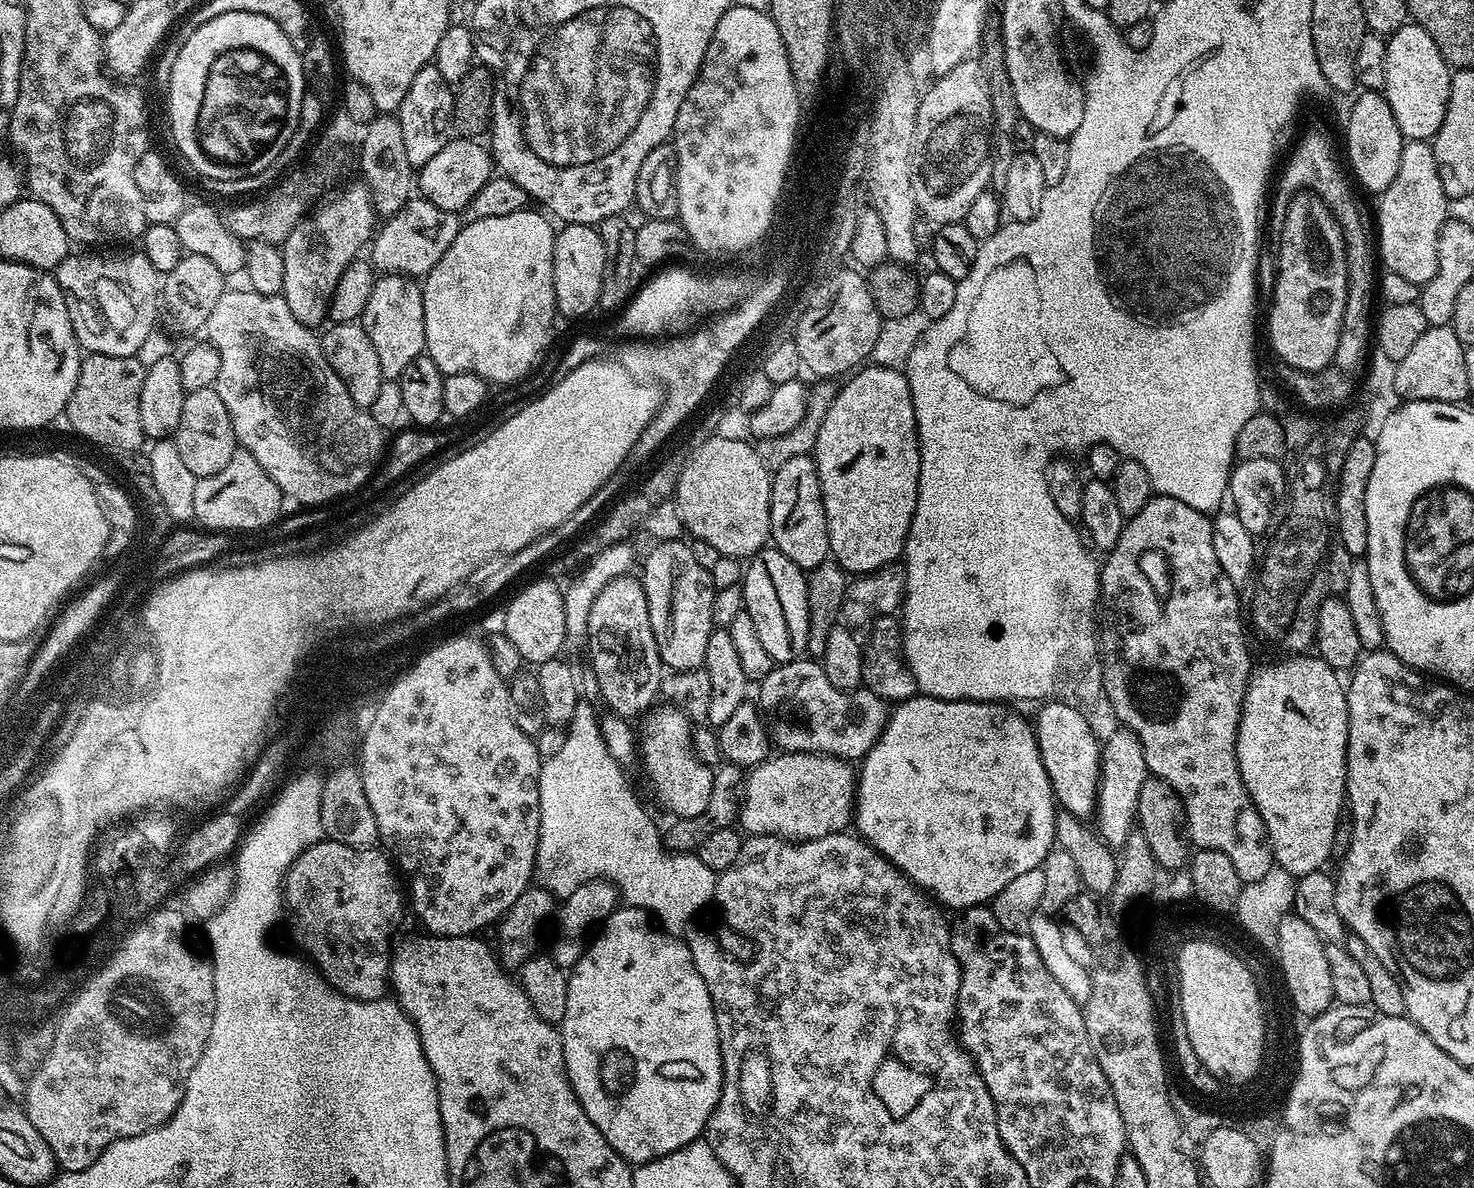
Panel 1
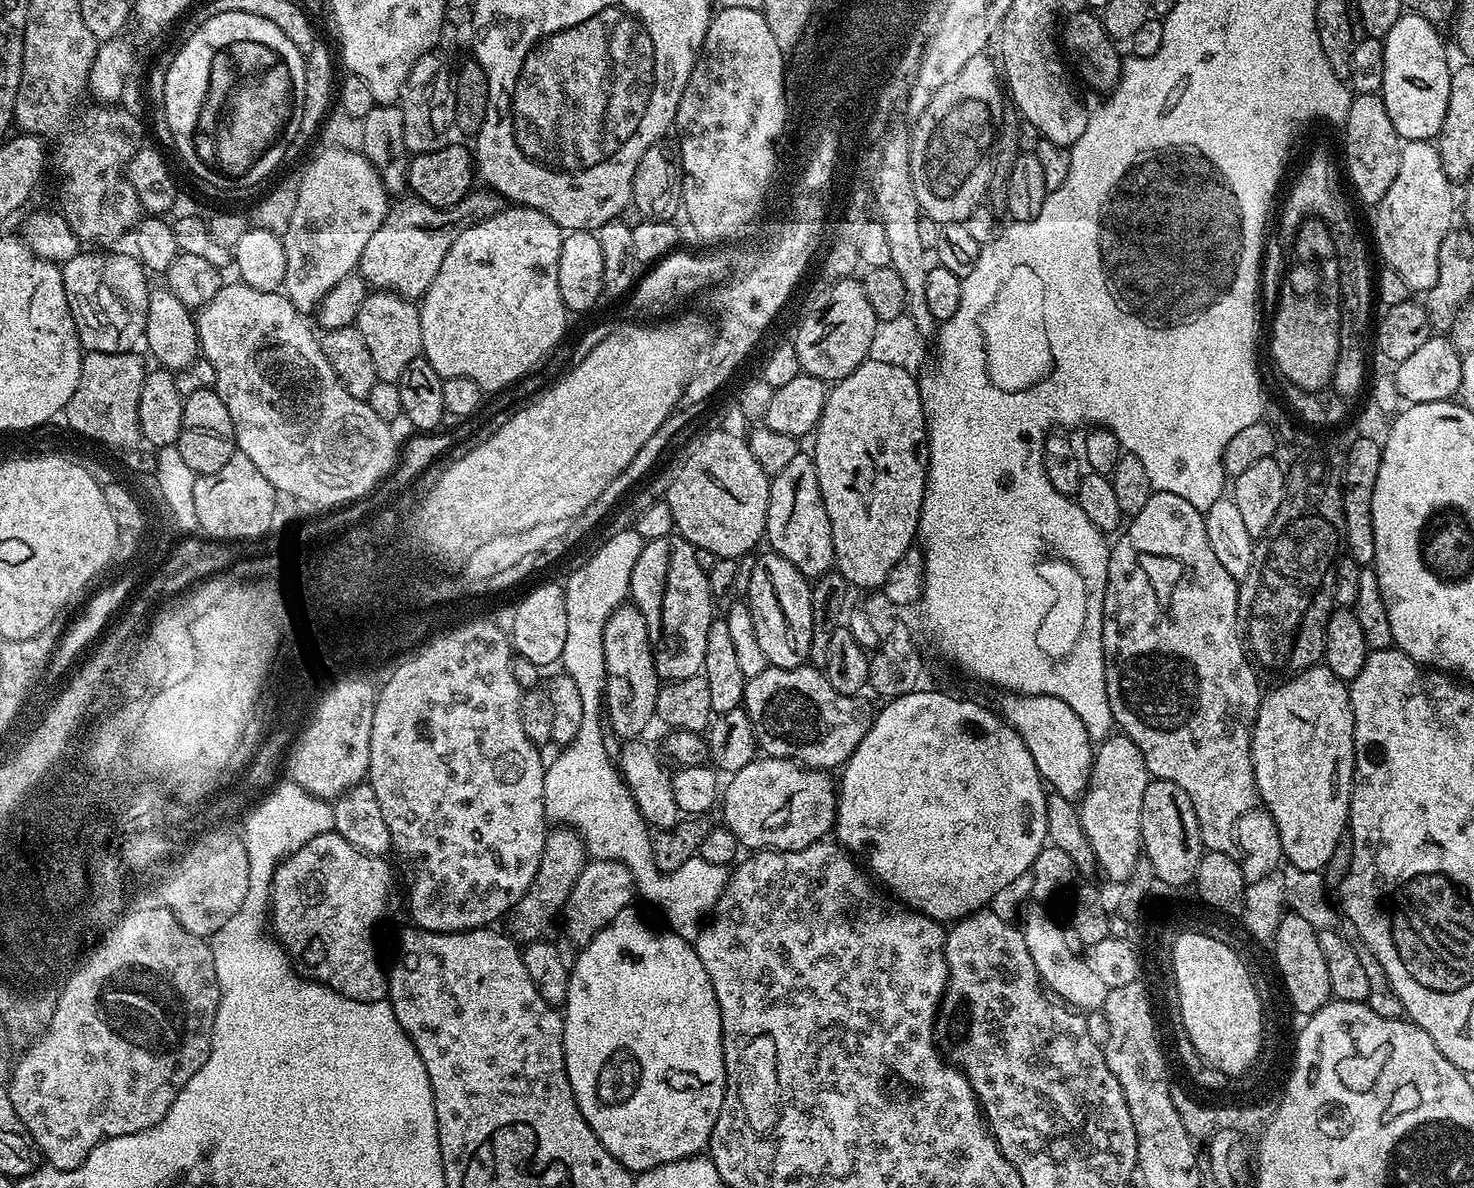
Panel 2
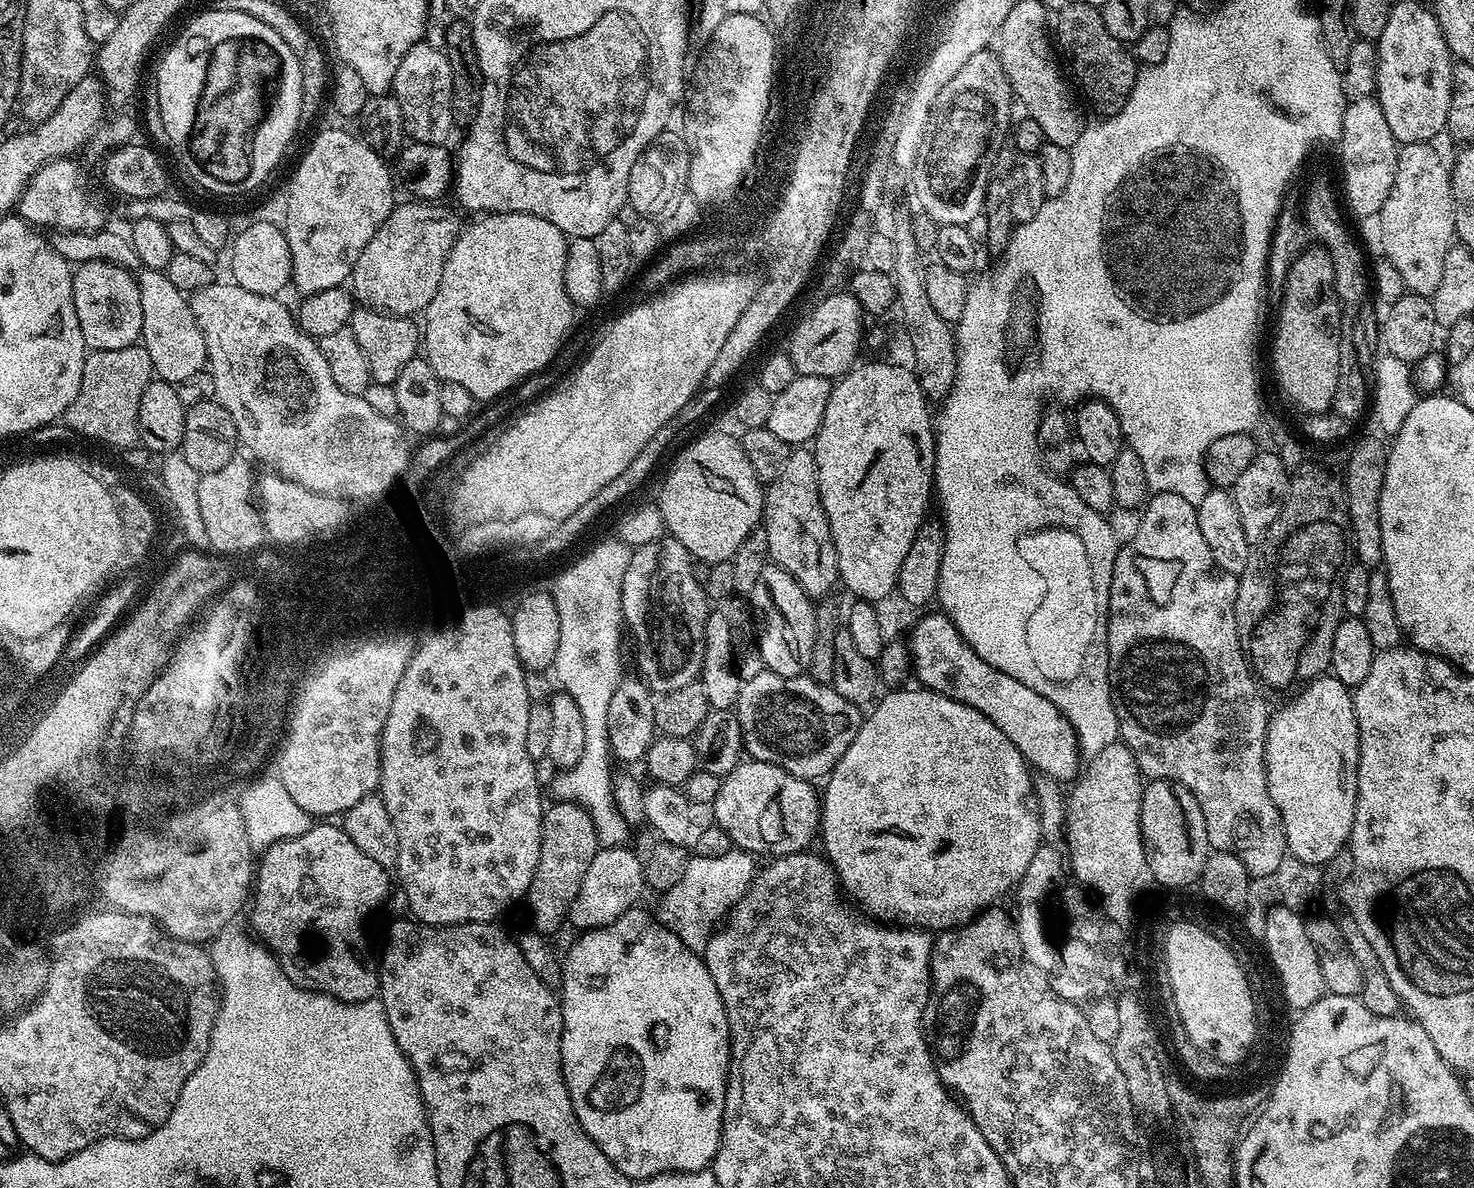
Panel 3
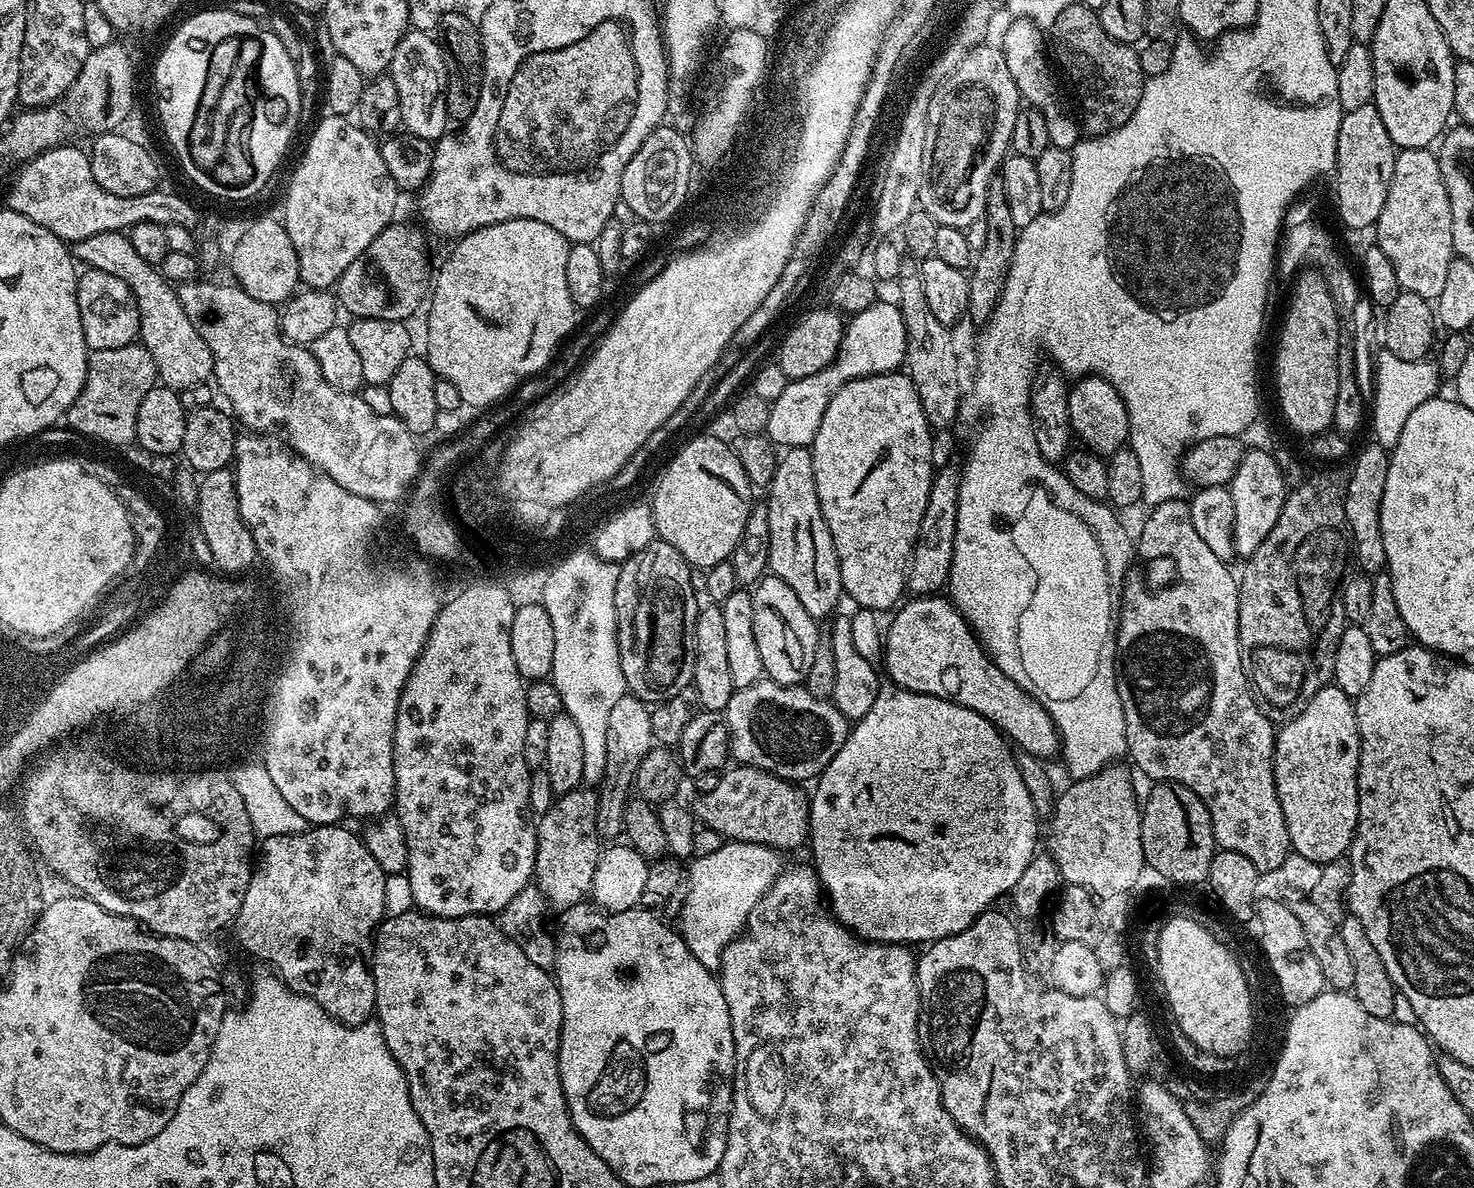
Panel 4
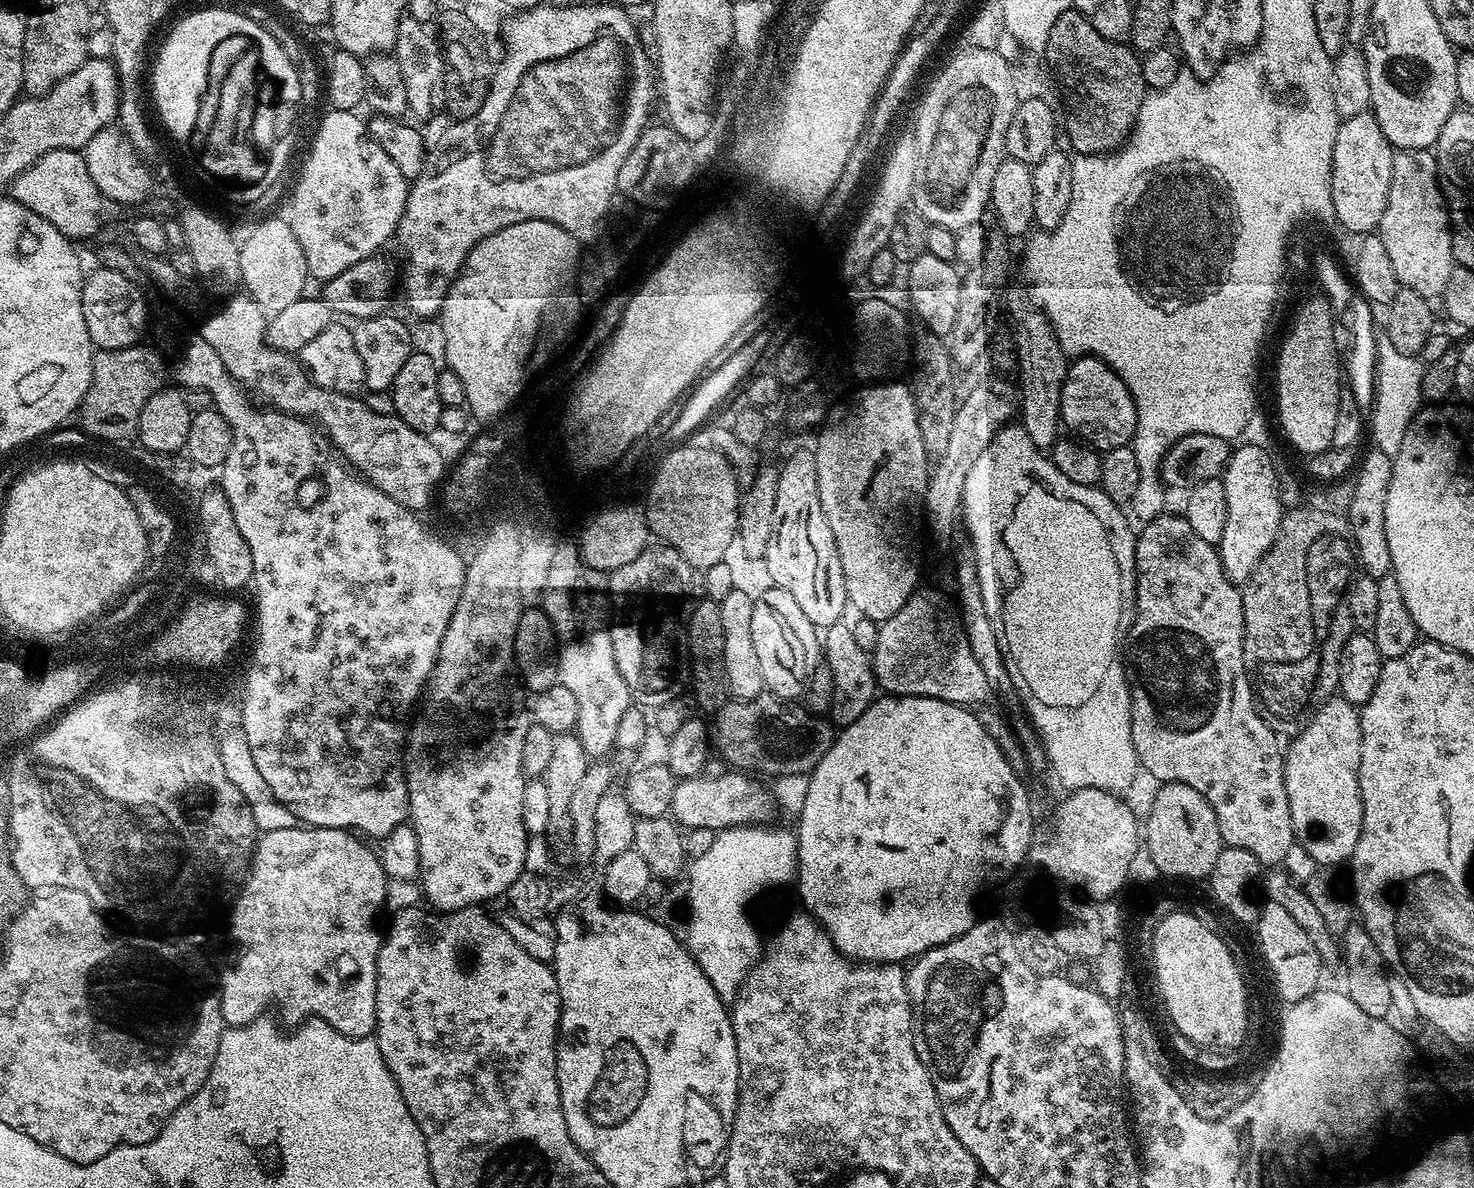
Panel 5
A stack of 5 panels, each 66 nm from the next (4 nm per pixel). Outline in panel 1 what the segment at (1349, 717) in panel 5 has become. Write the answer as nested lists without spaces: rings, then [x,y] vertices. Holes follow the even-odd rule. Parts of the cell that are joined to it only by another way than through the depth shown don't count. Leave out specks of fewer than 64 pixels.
[[[1296,654],[1292,660],[1280,660],[1277,664],[1264,664],[1253,671],[1248,689],[1244,695],[1244,705],[1240,711],[1240,725],[1236,735],[1236,757],[1238,758],[1238,770],[1242,774],[1242,782],[1258,810],[1258,814],[1264,823],[1264,834],[1268,837],[1268,844],[1272,848],[1273,861],[1281,870],[1287,872],[1289,877],[1299,878],[1319,872],[1324,864],[1332,856],[1332,843],[1334,842],[1334,830],[1340,821],[1340,813],[1346,808],[1346,789],[1348,787],[1348,693],[1345,685],[1340,684],[1337,669],[1332,668],[1316,654]]]

